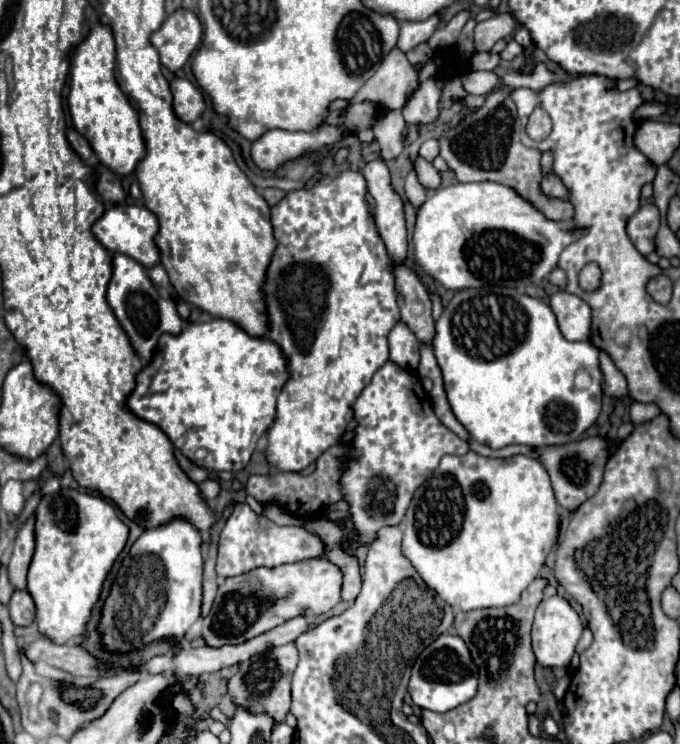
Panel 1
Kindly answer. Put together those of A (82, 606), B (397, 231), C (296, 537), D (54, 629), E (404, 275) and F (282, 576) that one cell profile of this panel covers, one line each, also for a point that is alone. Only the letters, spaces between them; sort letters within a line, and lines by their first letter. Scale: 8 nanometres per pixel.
A D
B
C
E
F

